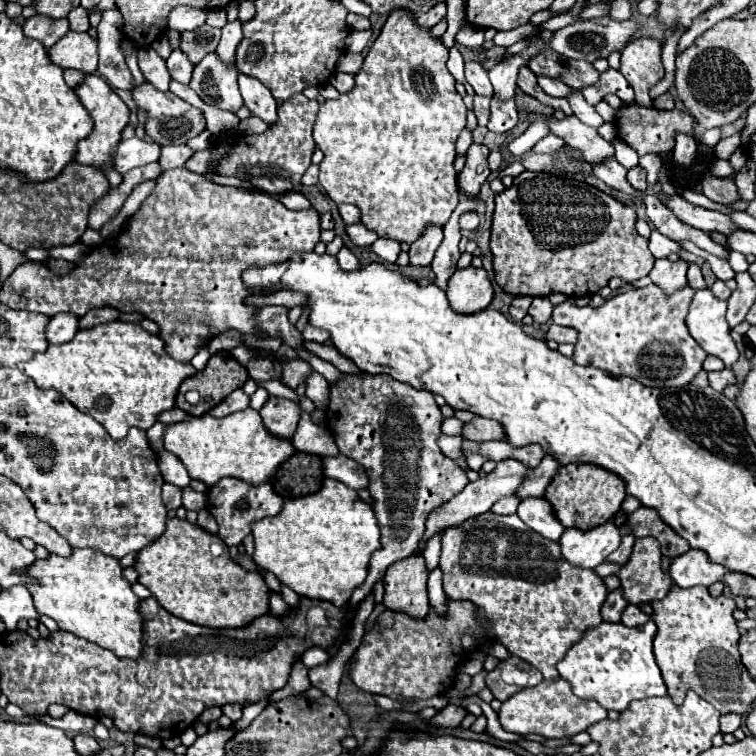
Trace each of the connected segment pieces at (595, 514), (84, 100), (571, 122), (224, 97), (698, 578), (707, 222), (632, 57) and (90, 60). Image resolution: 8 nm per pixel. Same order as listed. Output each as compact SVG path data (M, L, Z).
M564 465L560 471L552 477L550 485L546 487L544 499L554 509L556 519L562 523L562 527L578 527L580 531L588 531L590 527L598 527L614 517L614 513L620 509L622 501L626 497L624 481L618 479L618 475L596 467L596 465Z
M86 75L82 85L76 87L76 95L78 95L80 103L88 109L90 117L94 119L92 135L78 143L76 161L82 165L98 167L98 169L114 167L114 161L112 161L114 159L114 147L118 147L118 143L122 141L122 131L124 131L124 127L128 123L128 115L130 115L126 103L114 93L114 89L102 77L96 77L96 75Z
M574 115L560 121L550 121L550 129L554 135L562 137L572 149L578 149L590 165L598 165L614 157L614 145L610 141L604 141L596 133L596 129L584 125Z
M210 53L194 67L190 87L204 103L236 113L242 107L242 95L238 91L236 77L236 67L226 67L216 53Z
M690 549L684 555L676 557L668 567L674 583L678 587L694 587L704 585L710 587L712 583L720 581L726 569L722 565L710 563L708 555L700 549Z
M658 193L658 199L662 203L666 203L666 207L670 207L670 211L674 211L674 215L678 219L682 219L684 223L688 223L688 225L692 225L696 229L702 229L706 233L718 231L718 233L724 233L724 235L732 235L734 231L740 229L730 219L730 215L724 215L724 213L718 213L718 211L708 211L708 209L702 209L702 207L696 207L696 205L690 205L680 195L674 195L674 197L668 199L662 193Z
M634 39L622 51L620 73L634 87L638 105L652 107L648 89L656 85L660 79L664 79L664 65L660 55L662 55L662 45L654 39Z
M68 31L54 47L48 49L50 61L62 69L94 73L98 67L98 41L88 33Z

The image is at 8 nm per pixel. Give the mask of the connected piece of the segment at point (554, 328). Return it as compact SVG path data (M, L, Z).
M550 325L550 329L548 329L548 333L546 333L546 339L552 339L552 341L556 341L556 343L576 343L576 333L574 333L574 329L570 329L570 327L560 327L560 325Z

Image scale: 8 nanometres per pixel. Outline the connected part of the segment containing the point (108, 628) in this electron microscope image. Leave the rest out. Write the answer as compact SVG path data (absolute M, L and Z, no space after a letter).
M94 547L74 549L72 557L50 555L46 561L38 559L34 565L24 569L24 573L28 577L32 577L40 583L40 585L28 585L28 589L34 597L34 607L38 609L38 613L54 619L62 631L68 631L80 639L86 639L90 643L104 647L104 649L110 649L118 657L138 659L138 657L142 657L142 651L144 651L144 641L142 641L144 621L138 611L140 599L132 593L132 585L124 579L122 571L124 569L116 557L110 557Z

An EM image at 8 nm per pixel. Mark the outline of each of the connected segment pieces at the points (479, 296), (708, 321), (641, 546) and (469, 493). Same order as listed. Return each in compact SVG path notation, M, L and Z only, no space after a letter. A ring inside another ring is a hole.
M468 267L450 277L446 297L454 311L472 315L486 309L494 299L494 287L484 269Z
M710 289L696 291L686 323L694 341L708 355L720 357L726 367L738 361L738 349L726 323L726 301L716 299Z
M650 537L636 539L628 563L616 573L620 589L630 605L644 605L664 599L672 579L662 571L662 553L658 541Z
M506 459L506 461L500 461L496 465L496 469L492 473L488 473L486 477L480 477L478 481L474 483L468 483L466 489L462 493L458 493L454 499L450 499L450 503L444 503L434 515L430 515L430 519L426 521L426 539L422 539L422 547L418 547L418 551L414 551L416 555L420 555L424 549L426 549L426 543L430 537L442 533L444 529L450 529L450 527L456 527L456 525L462 525L466 519L472 519L476 515L482 515L486 511L490 511L490 507L500 499L500 497L512 497L516 493L516 489L522 485L522 479L526 475L528 467L524 467L520 461L516 459Z

